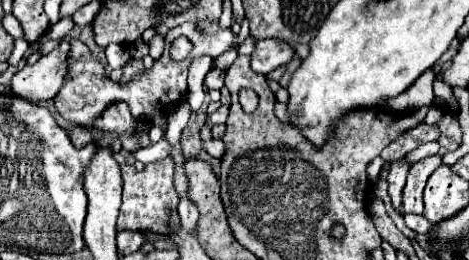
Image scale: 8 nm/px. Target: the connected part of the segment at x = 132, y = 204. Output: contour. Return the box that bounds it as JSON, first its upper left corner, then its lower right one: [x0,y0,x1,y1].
[117,157,181,235]

